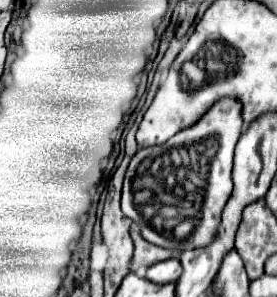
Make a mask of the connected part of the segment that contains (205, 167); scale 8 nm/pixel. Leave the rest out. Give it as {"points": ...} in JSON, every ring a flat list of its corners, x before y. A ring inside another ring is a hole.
{"points":[[221,97,217,99,203,115,201,119,181,129,177,135,173,135,167,143,161,147,149,147,139,149,125,173,123,191,121,191,121,211,133,219,143,239,147,239,153,245,173,249,173,251,191,251,205,247,213,243,217,237,217,227,221,225,223,207,231,197,233,183,231,183,231,169,233,169,233,151,243,131,243,103,235,97],[181,149,181,165,179,171,183,171,183,181,177,181,177,187,165,187,165,175,157,177,147,173,147,165,155,161,163,151,171,153],[163,199,163,205,159,201],[145,201,157,201,157,207,149,207],[165,207,167,207,167,219,165,219]]}

